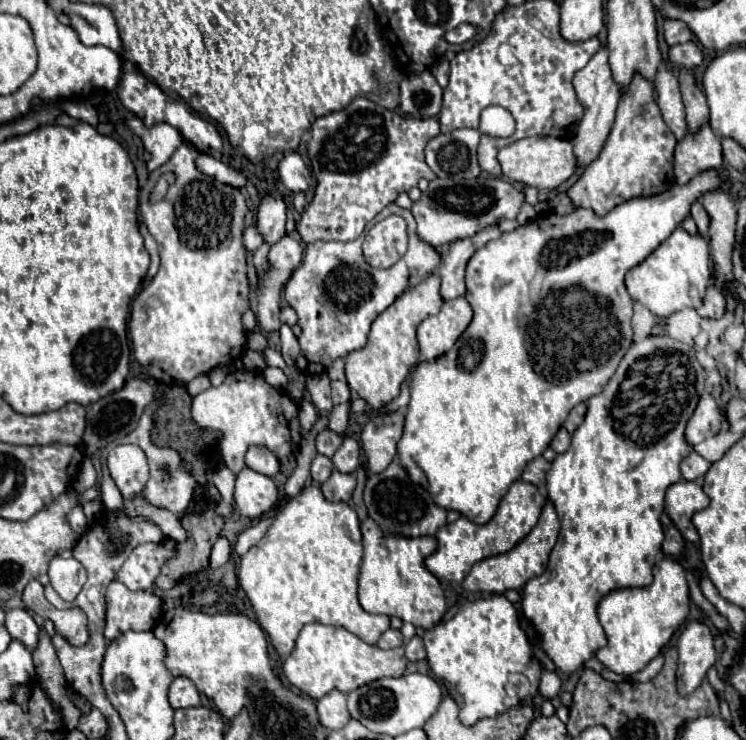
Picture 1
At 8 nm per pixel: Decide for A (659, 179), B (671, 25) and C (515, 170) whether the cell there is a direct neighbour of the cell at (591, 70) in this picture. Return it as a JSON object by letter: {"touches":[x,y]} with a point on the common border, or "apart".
{"A":{"touches":[601,144]},"B":"apart","C":{"touches":[577,165]}}

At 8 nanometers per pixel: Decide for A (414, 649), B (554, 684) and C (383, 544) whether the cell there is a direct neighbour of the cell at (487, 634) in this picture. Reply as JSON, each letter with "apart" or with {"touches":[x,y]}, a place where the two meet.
{"A":{"touches":[425,648]},"B":{"touches":[539,681]},"C":{"touches":[433,626]}}

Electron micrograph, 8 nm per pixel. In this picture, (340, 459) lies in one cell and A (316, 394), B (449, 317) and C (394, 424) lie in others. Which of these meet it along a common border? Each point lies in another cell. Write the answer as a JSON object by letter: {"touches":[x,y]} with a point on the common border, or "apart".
{"A":"apart","B":"apart","C":{"touches":[361,449]}}

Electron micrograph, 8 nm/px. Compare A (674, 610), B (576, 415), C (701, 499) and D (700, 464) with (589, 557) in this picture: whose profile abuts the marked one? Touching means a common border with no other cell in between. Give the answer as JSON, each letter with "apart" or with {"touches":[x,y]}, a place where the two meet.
{"A":{"touches":[612,590]},"B":{"touches":[582,419]},"C":{"touches":[666,491]},"D":{"touches":[680,463]}}

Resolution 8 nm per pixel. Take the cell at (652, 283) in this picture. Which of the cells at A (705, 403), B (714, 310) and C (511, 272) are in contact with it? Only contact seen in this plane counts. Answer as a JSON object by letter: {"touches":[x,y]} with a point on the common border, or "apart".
{"A":"apart","B":{"touches":[704,296]},"C":{"touches":[644,260]}}

